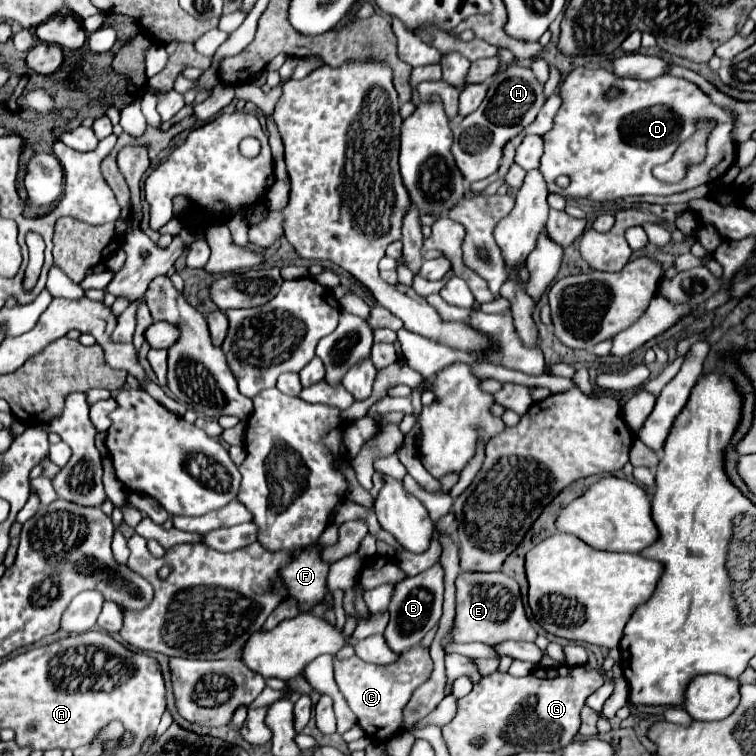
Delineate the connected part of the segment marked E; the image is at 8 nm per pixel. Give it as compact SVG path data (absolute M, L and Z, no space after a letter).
M461 571L455 579L455 585L457 585L457 619L453 627L453 643L481 641L485 645L495 645L505 639L535 641L537 631L527 621L521 591L513 577L501 571L491 573Z

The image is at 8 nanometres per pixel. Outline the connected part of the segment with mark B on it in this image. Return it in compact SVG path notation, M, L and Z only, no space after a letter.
M435 565L433 569L419 573L415 577L407 577L405 581L397 583L393 591L393 599L389 603L389 625L385 629L385 641L391 647L393 653L403 653L417 645L427 631L431 631L439 619L441 619L441 607L443 607L443 569L441 565Z

